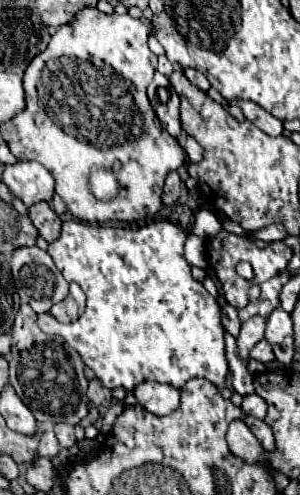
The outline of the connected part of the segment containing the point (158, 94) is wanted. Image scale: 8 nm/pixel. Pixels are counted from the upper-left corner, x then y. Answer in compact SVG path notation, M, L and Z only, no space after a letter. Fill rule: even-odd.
M160 72L154 74L154 80L148 86L148 100L156 112L162 128L168 130L170 136L178 138L182 132L180 114L178 114L180 100L178 100L178 94L174 92L172 84L168 82L168 78L164 74L160 74Z

